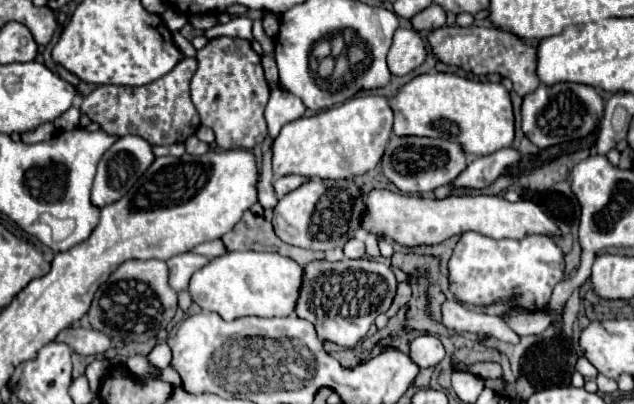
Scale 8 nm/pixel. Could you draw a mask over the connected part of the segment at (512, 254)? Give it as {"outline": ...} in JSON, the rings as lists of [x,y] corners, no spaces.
{"outline":[[[476,232],[462,234],[448,264],[450,290],[460,302],[488,306],[498,298],[514,296],[516,306],[542,308],[552,288],[562,280],[564,254],[548,236],[526,236],[524,240],[494,240]]]}

